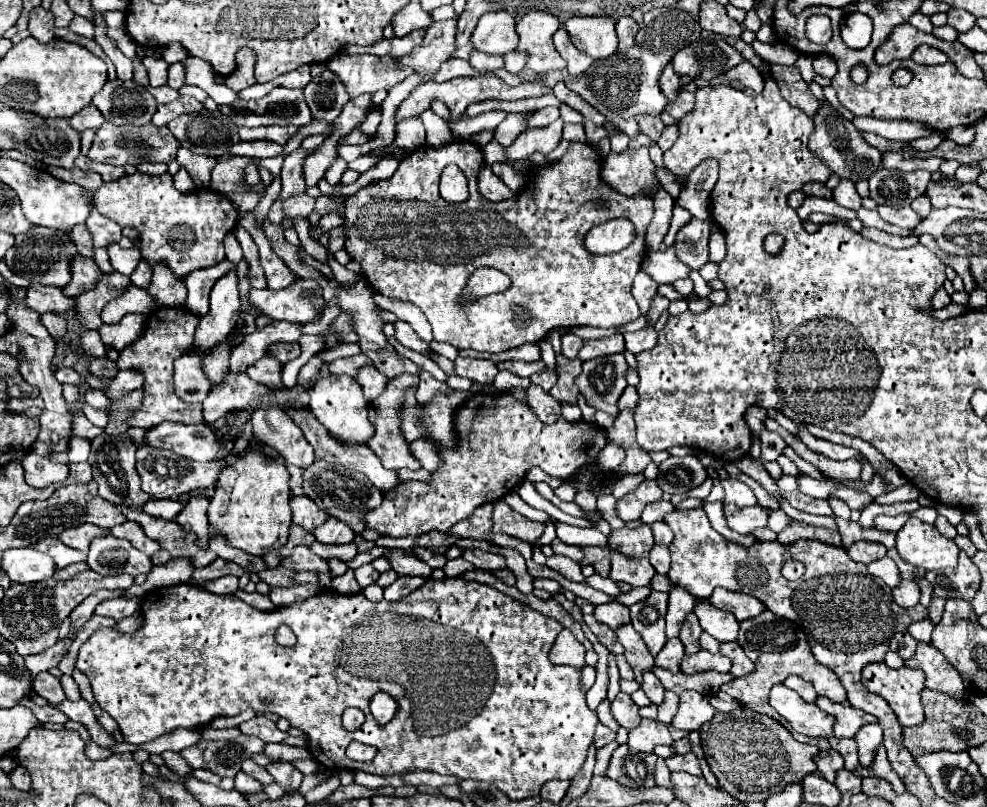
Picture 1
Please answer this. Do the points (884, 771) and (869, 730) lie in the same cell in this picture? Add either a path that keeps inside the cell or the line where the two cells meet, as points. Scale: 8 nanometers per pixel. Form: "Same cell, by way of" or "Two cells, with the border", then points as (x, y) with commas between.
Two cells, with the border (859, 766), (863, 768), (870, 767), (870, 765), (872, 765), (872, 763), (874, 762), (877, 753), (877, 748), (881, 744), (883, 744)

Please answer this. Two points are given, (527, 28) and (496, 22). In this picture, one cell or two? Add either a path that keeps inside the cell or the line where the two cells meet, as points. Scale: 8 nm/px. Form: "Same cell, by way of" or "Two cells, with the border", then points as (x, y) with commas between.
Two cells, with the border (516, 50), (519, 41), (518, 34), (516, 33), (517, 19)

